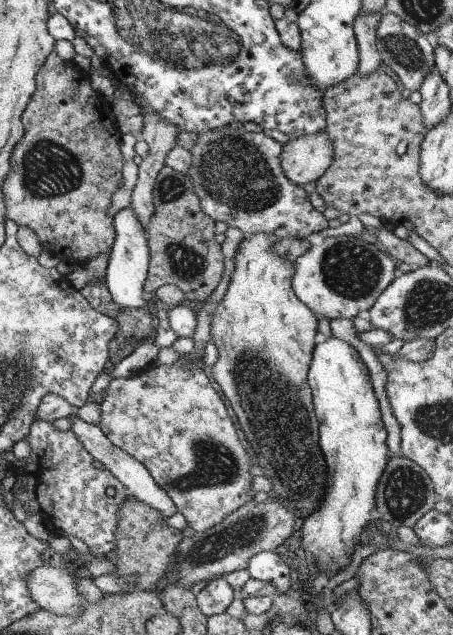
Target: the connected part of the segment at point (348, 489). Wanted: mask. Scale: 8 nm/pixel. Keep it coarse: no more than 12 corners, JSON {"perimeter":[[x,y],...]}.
{"perimeter":[[334,336],[308,383],[329,475],[295,545],[349,566],[391,453],[369,370]]}

